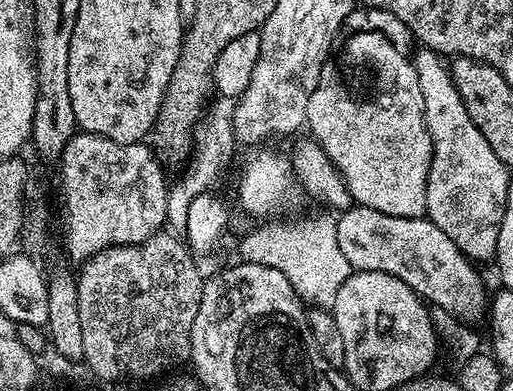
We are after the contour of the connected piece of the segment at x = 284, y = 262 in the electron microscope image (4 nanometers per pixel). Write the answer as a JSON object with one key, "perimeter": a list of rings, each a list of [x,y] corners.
{"perimeter":[[[322,215],[306,217],[291,224],[272,222],[261,224],[264,226],[250,232],[241,241],[239,258],[275,267],[287,276],[299,300],[315,308],[331,308],[336,292],[352,272],[336,237],[337,222]]]}

